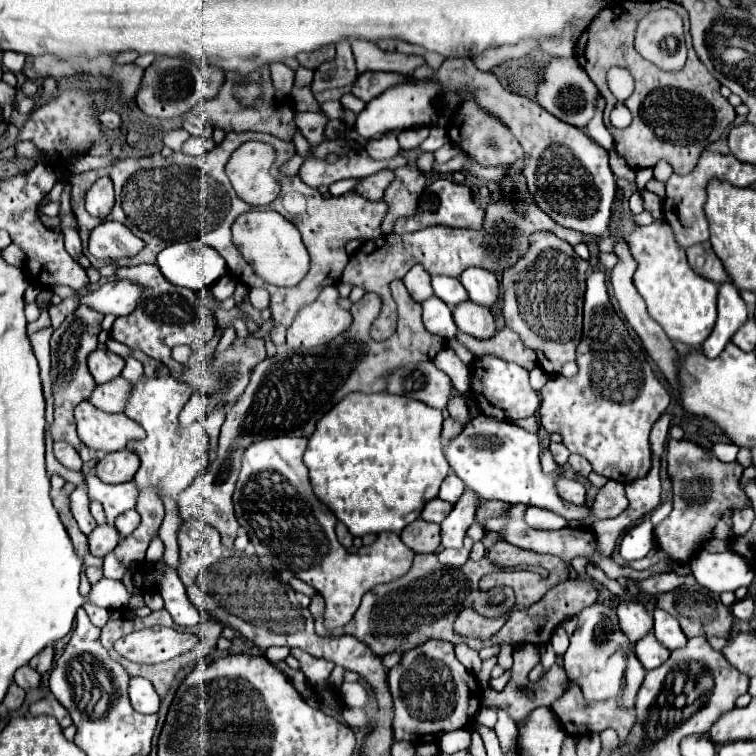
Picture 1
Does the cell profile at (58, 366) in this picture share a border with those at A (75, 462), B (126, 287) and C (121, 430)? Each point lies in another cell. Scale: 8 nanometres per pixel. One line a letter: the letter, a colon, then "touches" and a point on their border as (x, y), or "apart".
A: touches (68, 443)
B: touches (92, 307)
C: touches (75, 421)

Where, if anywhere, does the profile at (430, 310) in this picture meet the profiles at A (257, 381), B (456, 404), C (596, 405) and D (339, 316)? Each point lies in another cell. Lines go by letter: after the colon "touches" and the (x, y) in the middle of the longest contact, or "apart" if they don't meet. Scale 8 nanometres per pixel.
A: touches (424, 324)
B: apart
C: apart
D: apart

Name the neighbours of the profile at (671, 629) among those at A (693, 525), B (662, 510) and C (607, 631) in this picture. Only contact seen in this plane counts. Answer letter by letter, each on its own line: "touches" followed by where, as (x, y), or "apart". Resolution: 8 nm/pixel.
A: apart
B: apart
C: apart

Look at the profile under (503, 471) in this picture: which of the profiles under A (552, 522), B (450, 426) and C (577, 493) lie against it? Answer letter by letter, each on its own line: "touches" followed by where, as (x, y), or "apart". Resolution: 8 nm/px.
A: touches (549, 510)
B: touches (455, 436)
C: touches (565, 499)

